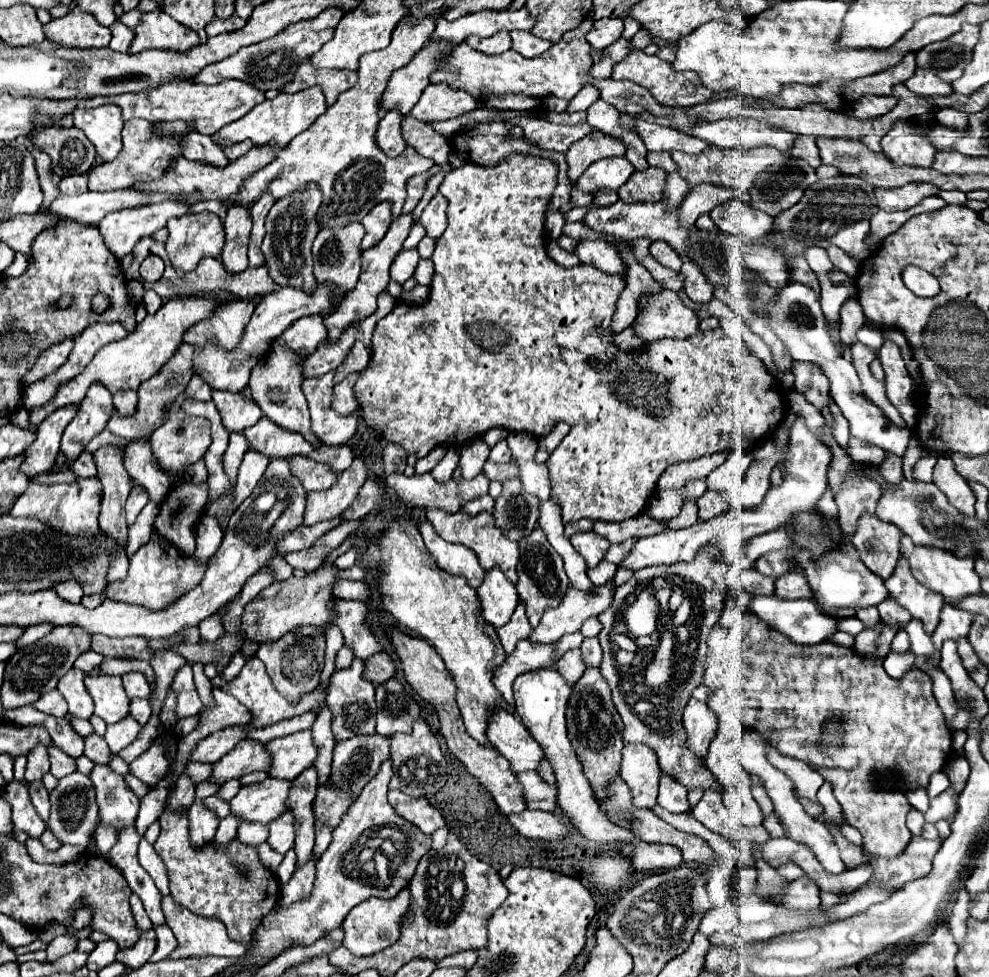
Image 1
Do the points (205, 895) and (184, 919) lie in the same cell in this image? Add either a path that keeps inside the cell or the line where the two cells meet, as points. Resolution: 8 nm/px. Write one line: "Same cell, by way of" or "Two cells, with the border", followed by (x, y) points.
Two cells, with the border (170, 896), (176, 901), (176, 904), (190, 909), (191, 913), (195, 915), (221, 920), (233, 941), (250, 946)

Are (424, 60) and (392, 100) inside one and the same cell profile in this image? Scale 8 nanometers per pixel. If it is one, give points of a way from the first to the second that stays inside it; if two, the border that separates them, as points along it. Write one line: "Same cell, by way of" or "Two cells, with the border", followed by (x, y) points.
Same cell, by way of (414, 82)

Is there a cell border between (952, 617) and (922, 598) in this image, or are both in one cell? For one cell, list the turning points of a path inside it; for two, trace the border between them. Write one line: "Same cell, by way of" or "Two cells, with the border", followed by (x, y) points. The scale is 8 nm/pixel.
Two cells, with the border (931, 636), (935, 632), (935, 629), (939, 626), (940, 614), (945, 604)

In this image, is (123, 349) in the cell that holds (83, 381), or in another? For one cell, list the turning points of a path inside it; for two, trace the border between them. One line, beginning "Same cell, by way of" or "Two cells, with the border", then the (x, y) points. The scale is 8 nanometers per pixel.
Same cell, by way of (104, 369)

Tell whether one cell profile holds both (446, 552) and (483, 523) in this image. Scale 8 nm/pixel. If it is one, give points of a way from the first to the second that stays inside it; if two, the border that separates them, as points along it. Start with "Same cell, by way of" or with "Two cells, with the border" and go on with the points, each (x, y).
Two cells, with the border (426, 520), (431, 522), (435, 531), (445, 541), (465, 545), (465, 547), (472, 549), (477, 554), (481, 567), (486, 572)

